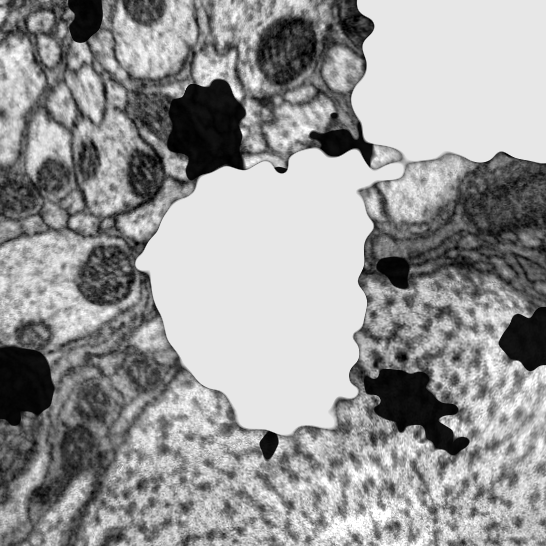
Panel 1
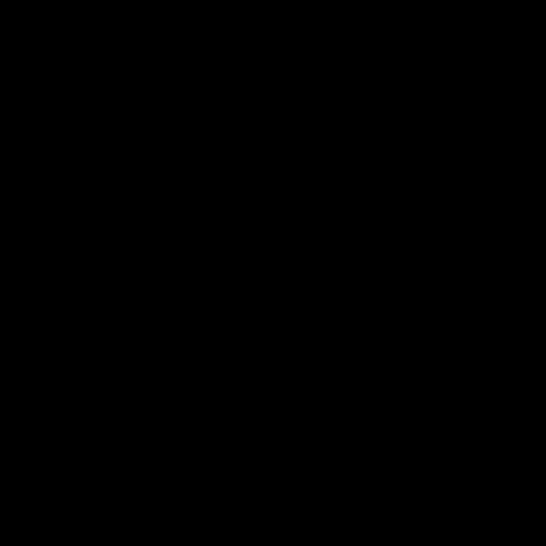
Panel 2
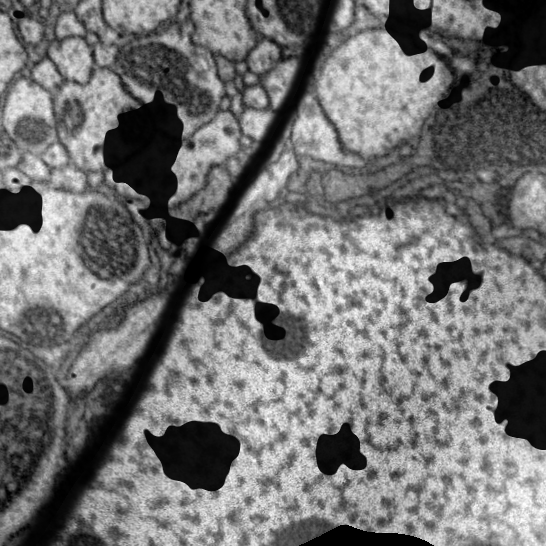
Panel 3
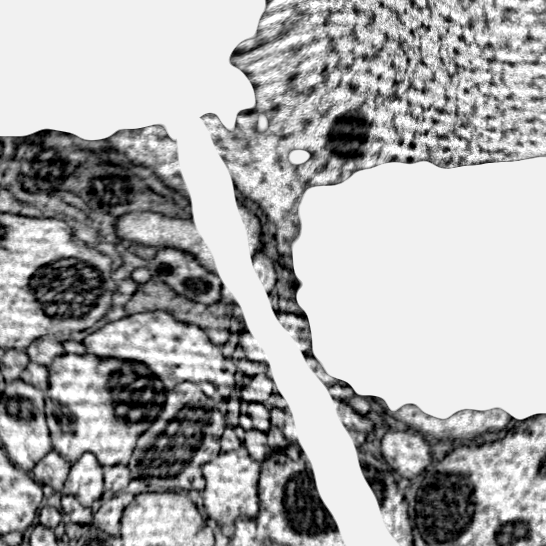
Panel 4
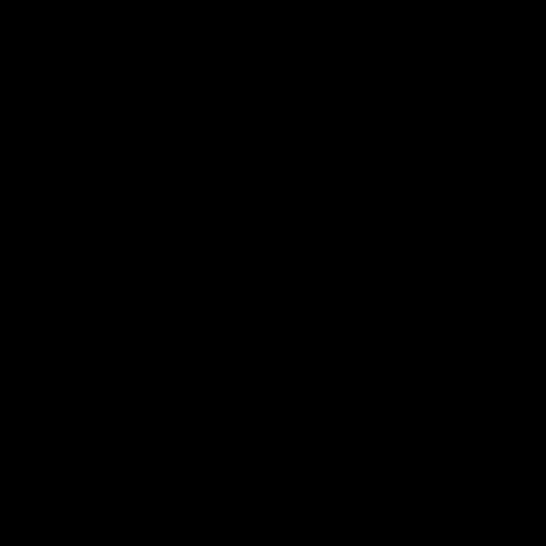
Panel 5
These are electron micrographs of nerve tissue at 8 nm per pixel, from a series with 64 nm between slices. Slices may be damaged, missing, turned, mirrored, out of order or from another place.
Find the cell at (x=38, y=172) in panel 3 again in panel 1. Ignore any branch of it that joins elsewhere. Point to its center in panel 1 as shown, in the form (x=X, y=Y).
(x=53, y=215)

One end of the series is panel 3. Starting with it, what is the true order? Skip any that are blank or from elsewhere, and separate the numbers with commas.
3, 1, 4

